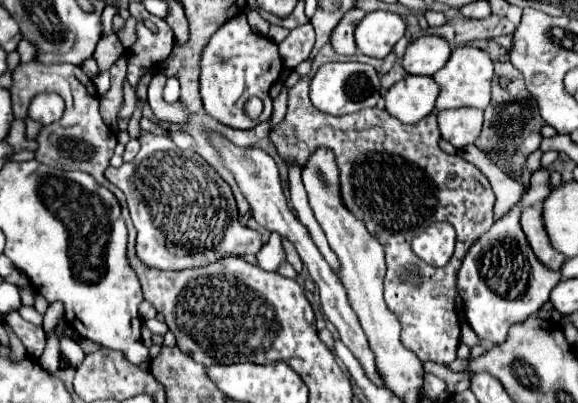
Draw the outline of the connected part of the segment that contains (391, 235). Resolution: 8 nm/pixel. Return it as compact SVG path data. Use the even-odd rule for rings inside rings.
M299 80L289 90L289 106L285 118L269 132L269 138L273 146L277 148L277 154L287 166L299 166L303 168L309 162L309 156L317 148L329 148L335 154L337 166L339 166L339 184L341 184L341 200L345 208L361 220L367 230L381 240L385 248L385 262L387 262L387 274L385 274L385 302L387 308L397 316L401 322L401 342L411 352L417 354L423 362L441 362L451 364L455 360L455 352L459 346L459 316L455 310L455 298L457 298L457 272L463 264L463 258L467 256L469 248L493 226L493 202L495 196L491 192L489 180L483 176L479 168L465 162L461 156L449 156L439 148L439 128L437 128L437 116L429 114L417 124L401 124L399 120L393 120L385 110L381 108L367 108L357 114L349 116L325 116L317 108L313 108L309 100L309 82ZM435 222L449 222L457 232L455 242L455 254L453 258L437 268L421 260L413 250L411 242L417 234L421 234L429 224Z

